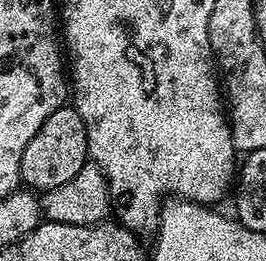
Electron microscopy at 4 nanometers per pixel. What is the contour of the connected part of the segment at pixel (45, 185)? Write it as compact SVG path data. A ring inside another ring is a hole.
M64 106L45 118L45 126L25 146L25 154L21 154L21 181L28 189L42 194L69 182L88 160L85 122L75 107Z

